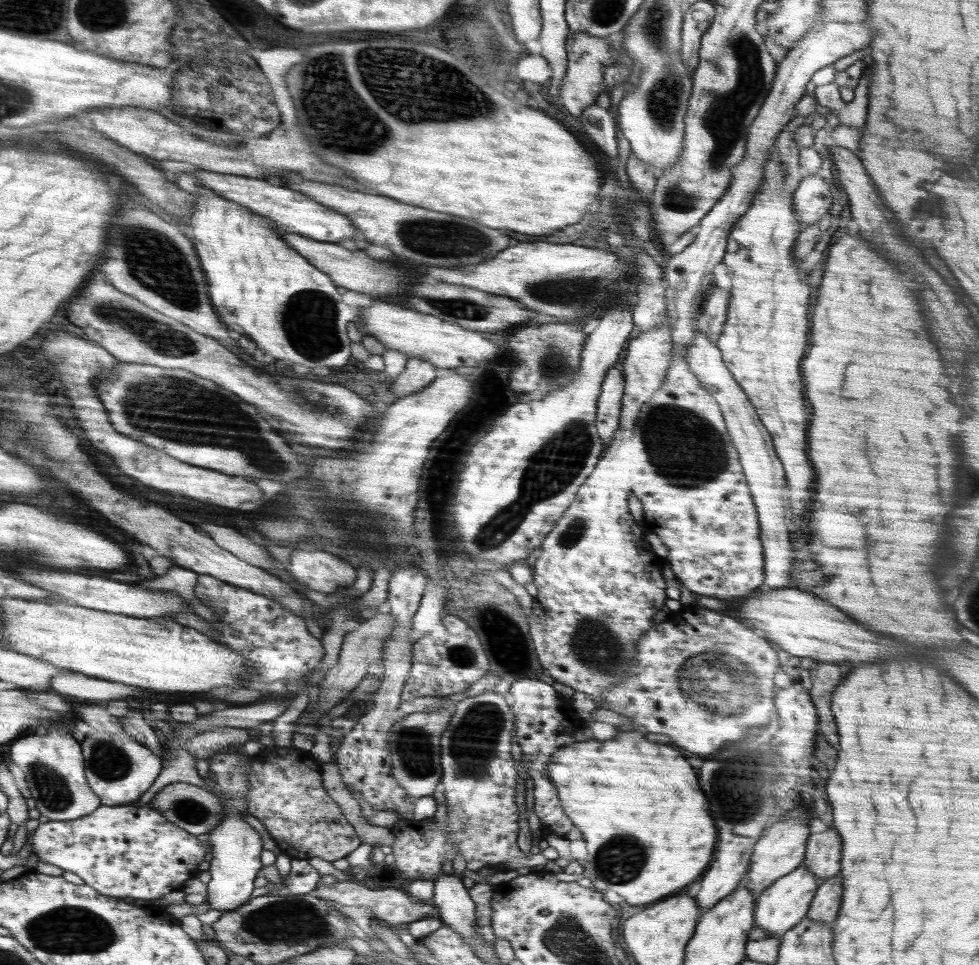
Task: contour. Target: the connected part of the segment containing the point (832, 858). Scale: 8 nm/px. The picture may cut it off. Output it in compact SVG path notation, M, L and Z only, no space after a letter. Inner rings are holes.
M832 828L808 837L803 865L818 878L818 885L840 872L840 846L842 842Z

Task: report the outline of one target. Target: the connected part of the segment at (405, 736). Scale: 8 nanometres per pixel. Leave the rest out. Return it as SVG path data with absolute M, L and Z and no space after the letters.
M438 698L443 700L443 706L434 713L428 712L416 712L407 715L401 722L396 722L392 725L392 728L388 731L388 751L390 756L390 776L398 782L403 790L406 790L406 794L410 796L414 801L417 798L431 795L434 789L438 788L441 782L442 768L441 763L441 736L444 733L444 729L448 726L448 721L454 715L455 706L449 704L450 700L446 698Z

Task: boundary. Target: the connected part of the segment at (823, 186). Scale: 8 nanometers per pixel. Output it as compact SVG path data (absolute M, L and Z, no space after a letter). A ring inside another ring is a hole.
M814 173L802 177L793 195L794 209L800 225L811 226L828 217L833 206L832 192L826 180Z

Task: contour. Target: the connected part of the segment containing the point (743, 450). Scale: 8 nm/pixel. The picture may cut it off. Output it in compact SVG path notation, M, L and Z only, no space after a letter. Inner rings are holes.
M697 330L694 340L686 350L685 359L690 371L698 378L702 387L708 390L718 403L732 444L738 451L750 494L754 498L753 502L758 512L758 520L760 520L760 540L764 548L764 580L762 580L760 590L770 592L776 588L786 588L790 584L792 546L790 546L790 532L786 528L786 510L784 510L784 498L782 498L782 490L786 486L784 470L772 446L772 437L766 432L766 427L758 418L746 393L726 368L720 349L701 333Z

